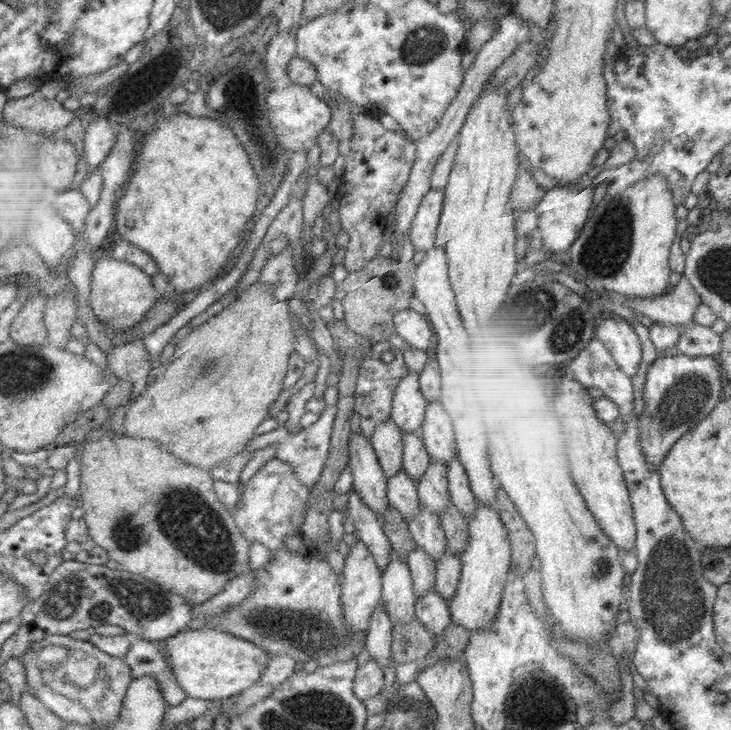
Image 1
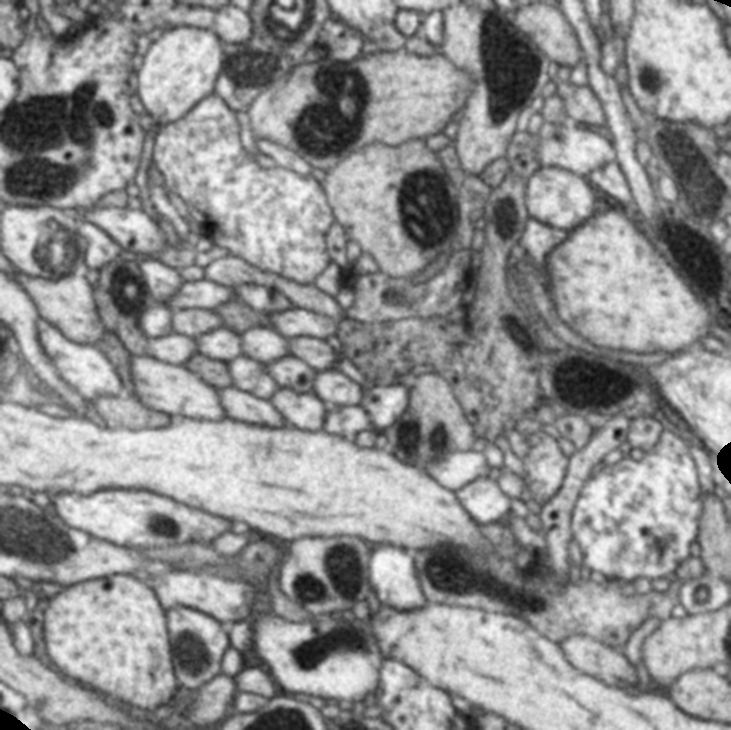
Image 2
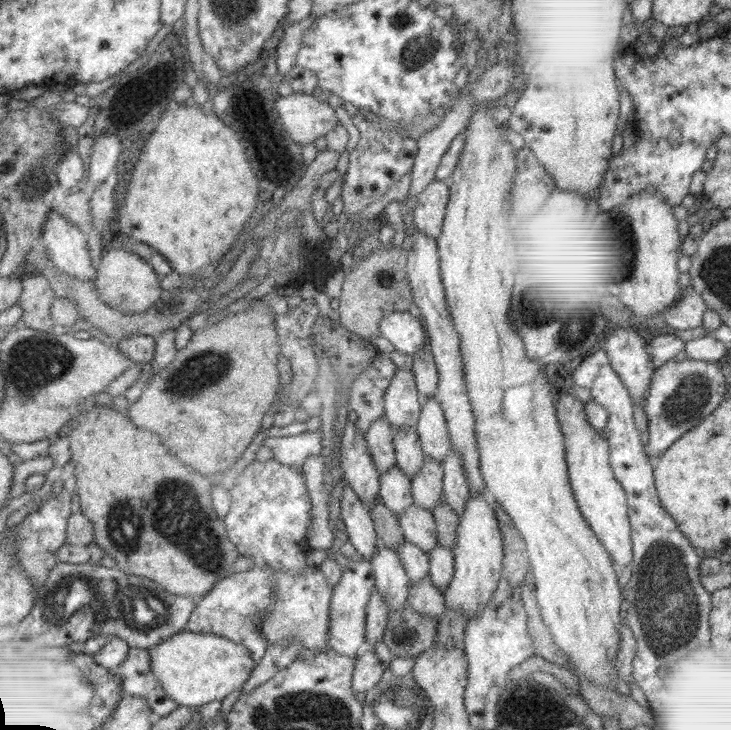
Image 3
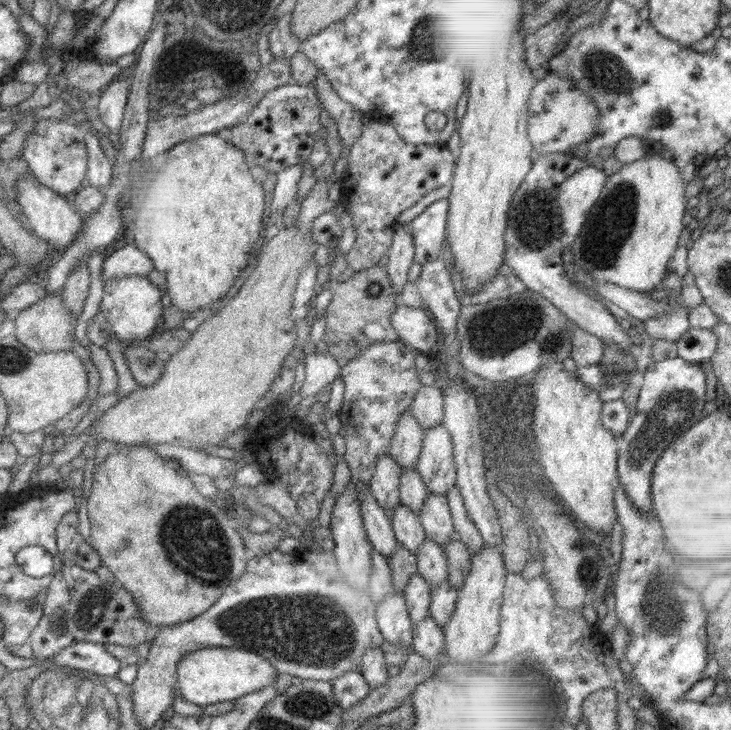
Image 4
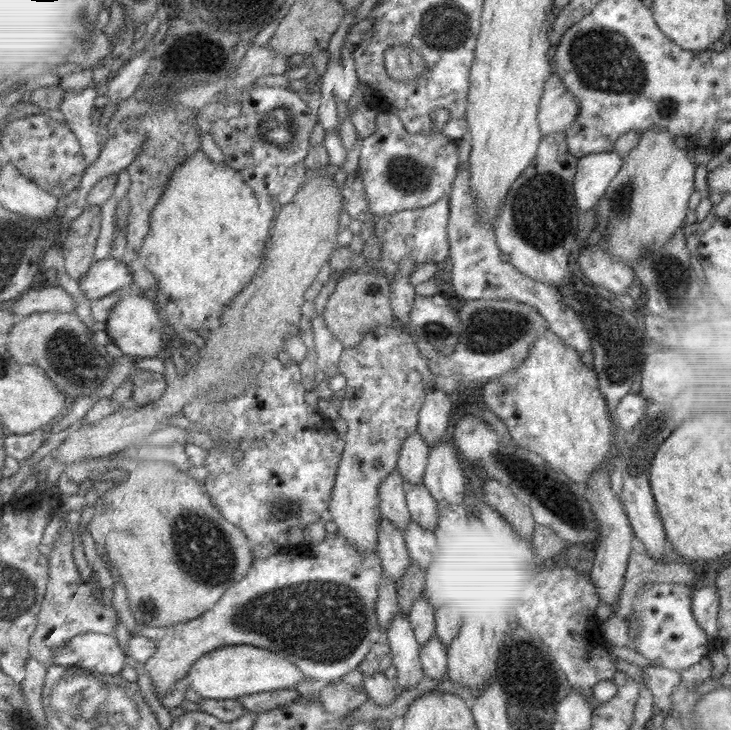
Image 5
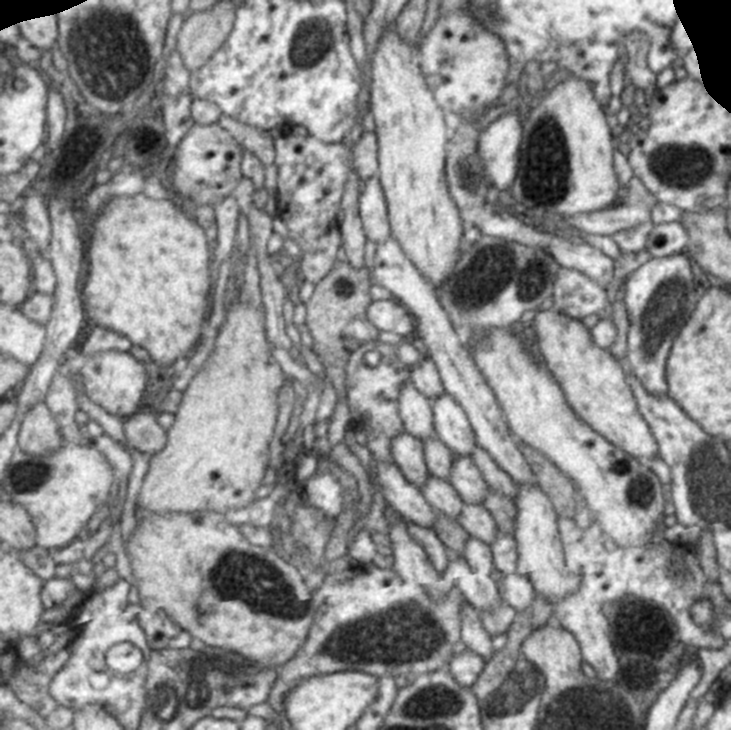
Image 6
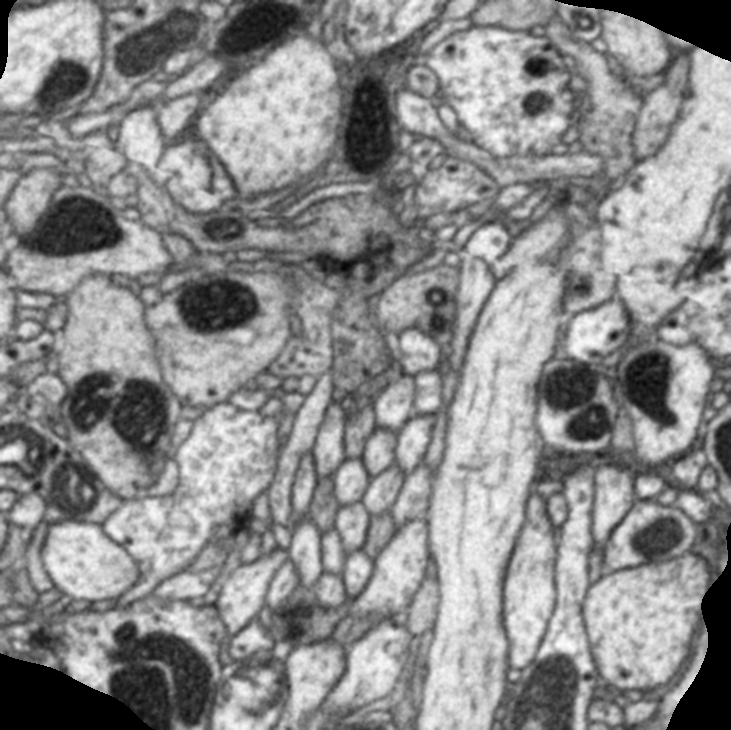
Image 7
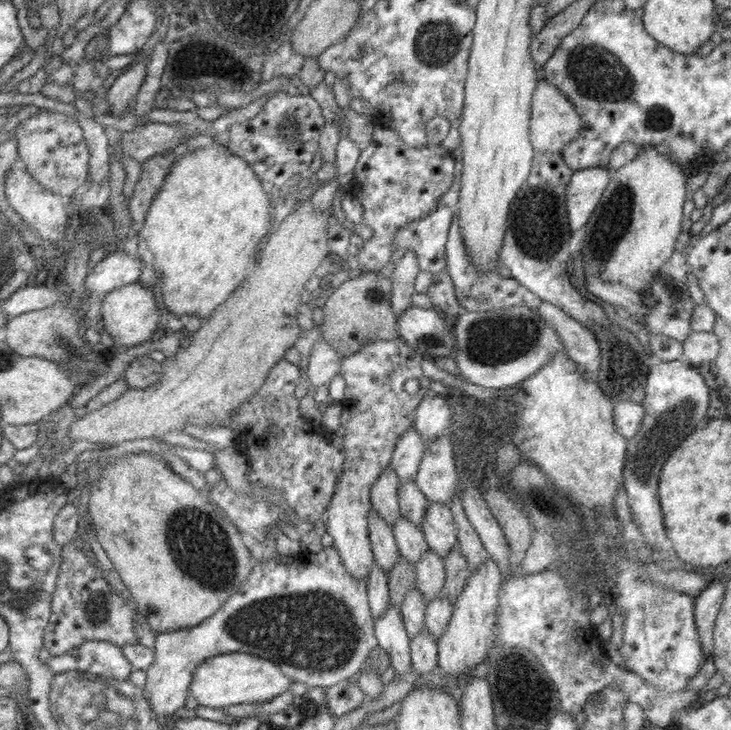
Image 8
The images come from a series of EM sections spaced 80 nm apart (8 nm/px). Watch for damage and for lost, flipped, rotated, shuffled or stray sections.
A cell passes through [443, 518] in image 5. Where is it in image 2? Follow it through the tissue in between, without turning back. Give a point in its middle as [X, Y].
[252, 376]

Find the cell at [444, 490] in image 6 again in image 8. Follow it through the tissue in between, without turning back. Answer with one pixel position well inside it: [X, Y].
[411, 543]

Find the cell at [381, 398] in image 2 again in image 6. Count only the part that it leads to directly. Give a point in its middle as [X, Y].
[385, 315]

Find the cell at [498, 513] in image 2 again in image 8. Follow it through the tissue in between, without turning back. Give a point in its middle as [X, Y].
[427, 239]

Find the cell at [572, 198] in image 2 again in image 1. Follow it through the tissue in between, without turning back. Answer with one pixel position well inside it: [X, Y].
[121, 296]

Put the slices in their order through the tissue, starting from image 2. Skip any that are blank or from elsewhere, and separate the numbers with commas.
2, 7, 3, 1, 6, 4, 8, 5

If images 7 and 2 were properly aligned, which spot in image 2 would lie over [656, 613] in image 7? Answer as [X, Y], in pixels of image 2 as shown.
[117, 644]

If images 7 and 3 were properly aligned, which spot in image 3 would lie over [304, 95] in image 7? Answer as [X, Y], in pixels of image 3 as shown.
[201, 147]

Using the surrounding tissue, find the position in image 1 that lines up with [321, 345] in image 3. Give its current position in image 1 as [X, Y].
[329, 339]

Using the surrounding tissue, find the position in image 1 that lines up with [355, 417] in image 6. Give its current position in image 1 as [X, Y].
[353, 403]

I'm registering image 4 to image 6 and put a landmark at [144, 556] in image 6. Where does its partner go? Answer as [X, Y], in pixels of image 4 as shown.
[101, 474]

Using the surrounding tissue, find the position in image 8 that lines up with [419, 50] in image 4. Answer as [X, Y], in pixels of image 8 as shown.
[420, 58]

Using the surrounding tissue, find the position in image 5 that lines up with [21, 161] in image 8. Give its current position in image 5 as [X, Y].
[17, 167]

